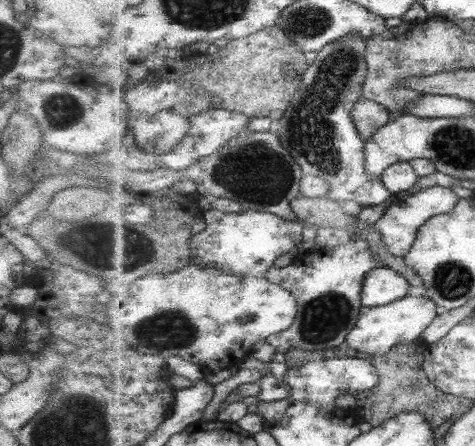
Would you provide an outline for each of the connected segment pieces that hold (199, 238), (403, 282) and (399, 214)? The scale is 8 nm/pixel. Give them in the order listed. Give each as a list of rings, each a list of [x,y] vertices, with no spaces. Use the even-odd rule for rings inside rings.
[[[211,209],[201,216],[206,227],[190,240],[190,249],[195,256],[195,265],[211,265],[231,275],[265,276],[275,266],[277,258],[289,250],[300,247],[303,230],[308,226],[301,220],[290,221],[275,213],[244,209],[241,212],[221,212]]]
[[[373,268],[363,282],[362,303],[371,308],[387,306],[409,296],[410,288],[407,277],[395,269]]]
[[[433,186],[417,193],[413,193],[403,200],[385,208],[381,218],[374,224],[375,230],[379,232],[385,248],[395,256],[405,257],[413,248],[415,239],[418,238],[420,228],[434,216],[445,215],[447,212],[453,212],[453,208],[459,204],[459,196],[451,187]]]

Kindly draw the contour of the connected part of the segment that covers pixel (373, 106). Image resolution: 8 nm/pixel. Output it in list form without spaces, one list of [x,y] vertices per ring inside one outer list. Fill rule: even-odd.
[[[364,97],[355,103],[351,116],[365,141],[370,141],[382,126],[394,119],[387,106]]]

